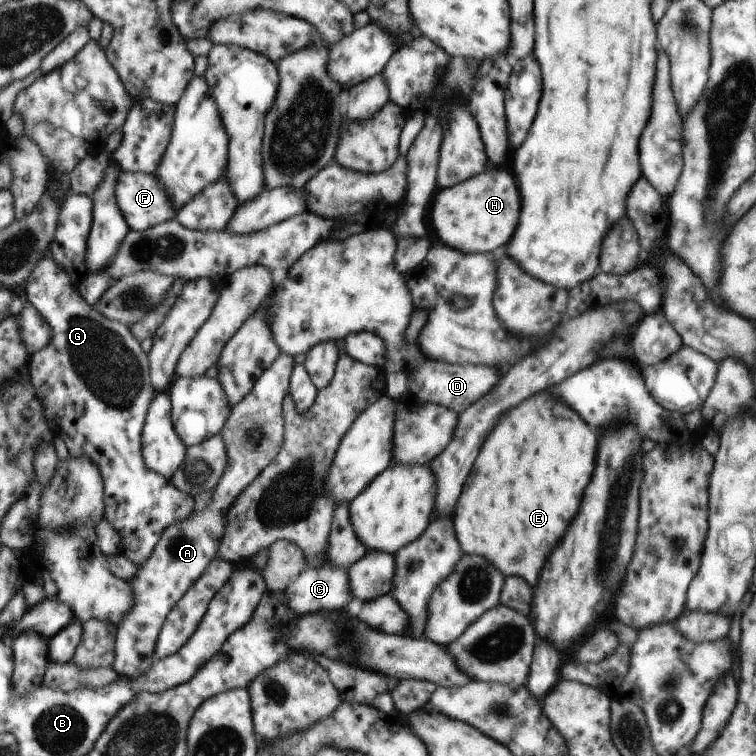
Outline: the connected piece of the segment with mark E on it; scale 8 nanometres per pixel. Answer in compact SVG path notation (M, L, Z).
M548 390L538 392L530 396L530 400L518 404L518 408L504 412L482 444L454 510L454 532L462 550L466 554L486 554L504 576L522 576L534 588L552 548L578 510L582 492L594 472L596 450L596 432L592 432L572 408L566 408L566 404Z

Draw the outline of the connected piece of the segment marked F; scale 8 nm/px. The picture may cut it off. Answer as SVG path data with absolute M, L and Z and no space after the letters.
M126 172L122 180L117 180L116 197L134 231L143 231L174 219L178 212L172 197L156 176L143 172Z

